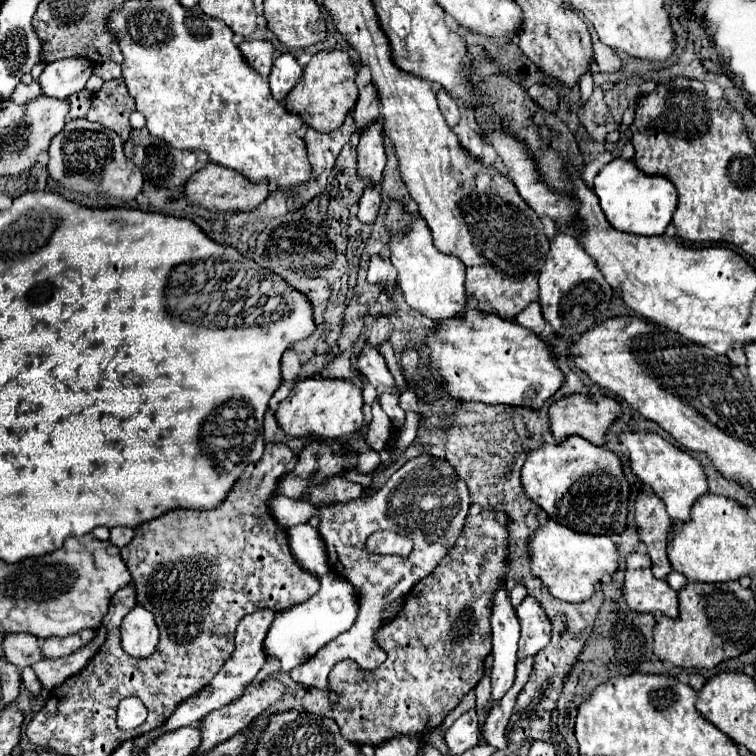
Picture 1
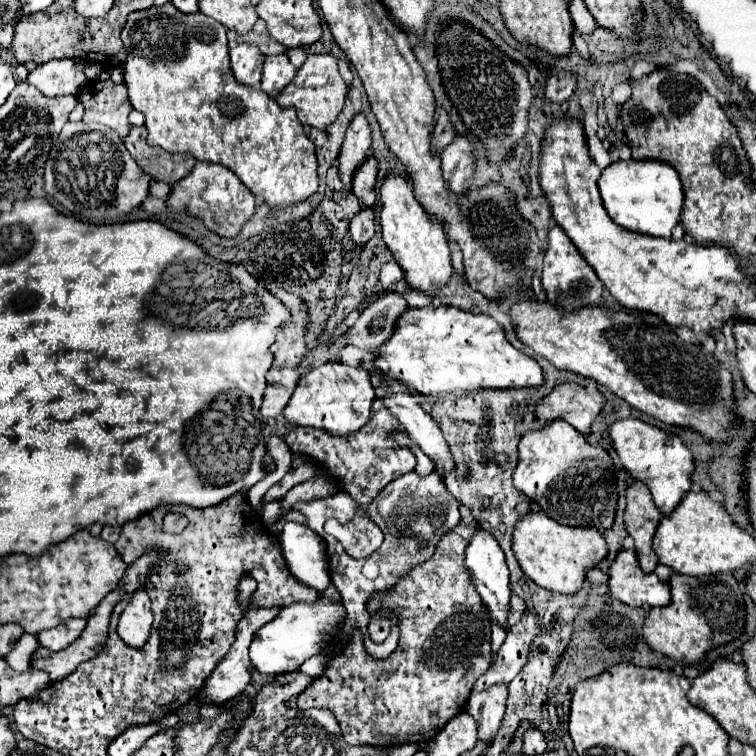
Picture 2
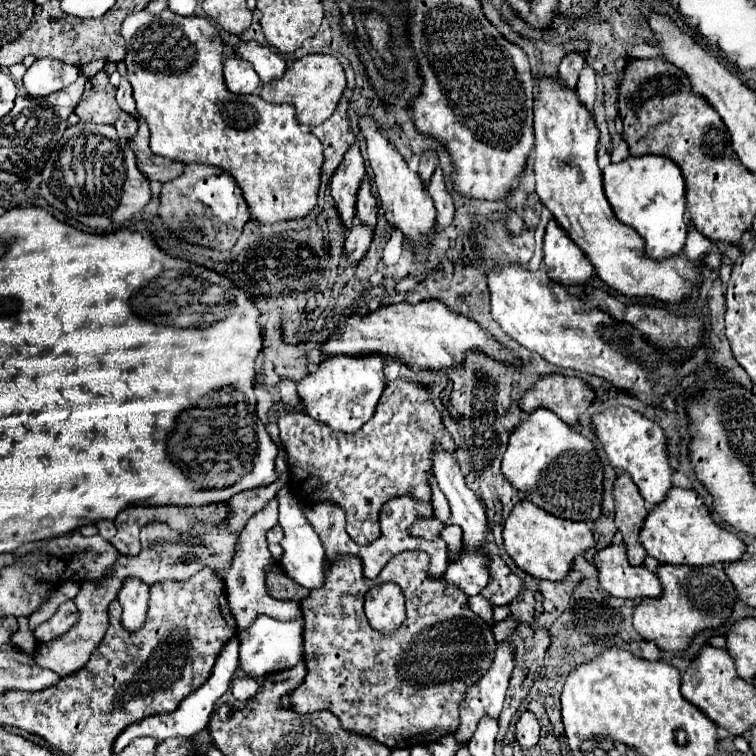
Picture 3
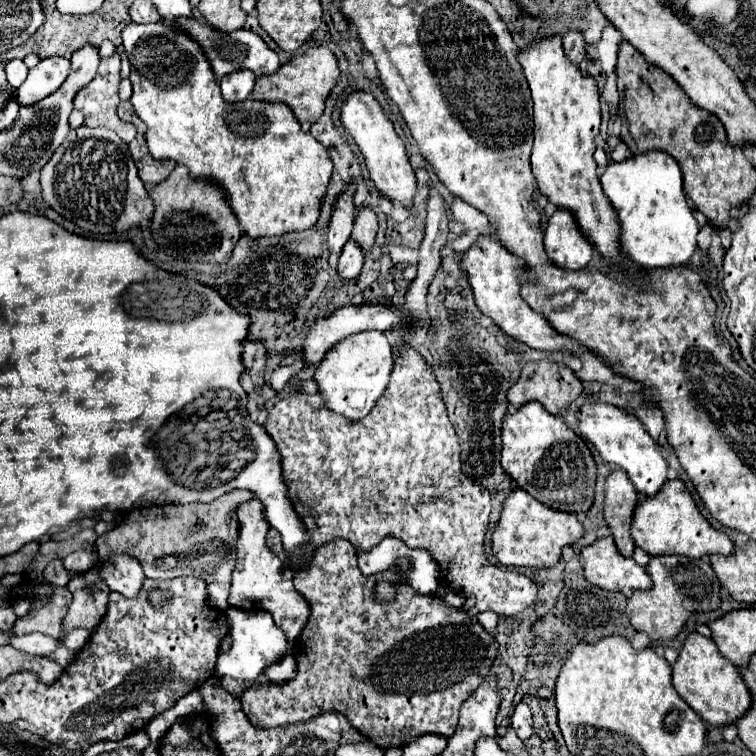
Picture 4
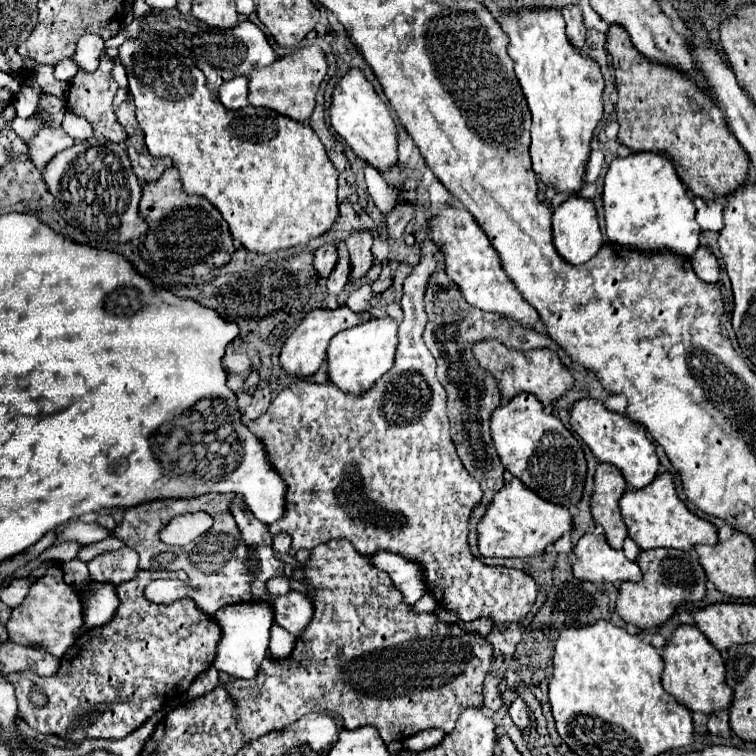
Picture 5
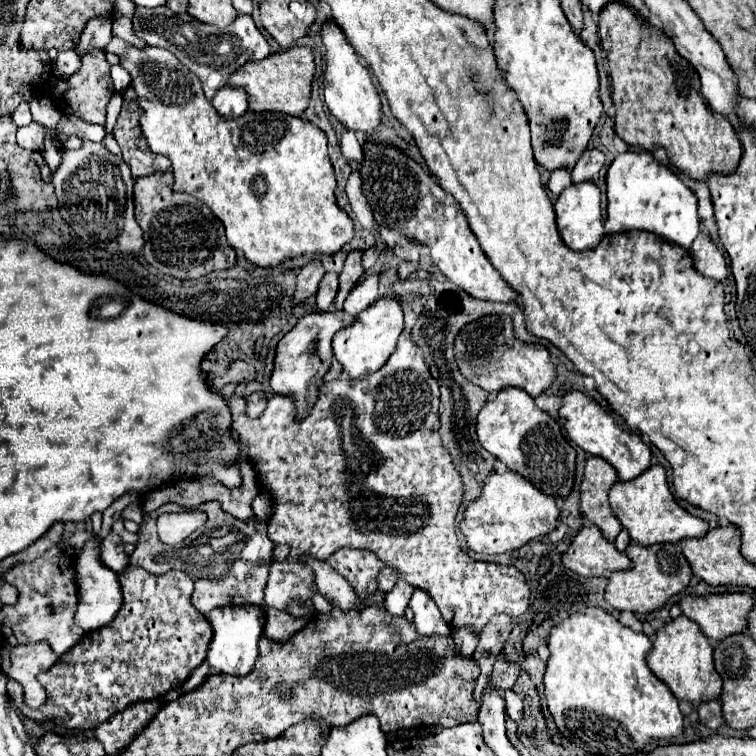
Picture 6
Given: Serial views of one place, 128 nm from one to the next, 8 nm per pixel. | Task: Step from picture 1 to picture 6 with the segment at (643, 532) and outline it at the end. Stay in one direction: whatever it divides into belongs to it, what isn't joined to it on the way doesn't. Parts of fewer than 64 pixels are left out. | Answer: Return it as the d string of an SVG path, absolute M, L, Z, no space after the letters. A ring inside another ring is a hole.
M588 458L582 482L582 514L596 524L610 542L614 542L622 530L622 524L608 502L608 492L616 482L618 474L604 458Z

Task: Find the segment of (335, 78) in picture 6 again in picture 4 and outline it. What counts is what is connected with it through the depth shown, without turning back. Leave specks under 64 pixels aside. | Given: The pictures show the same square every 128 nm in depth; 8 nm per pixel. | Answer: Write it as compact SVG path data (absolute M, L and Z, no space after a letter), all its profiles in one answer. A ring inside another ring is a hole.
M372 92L350 94L346 98L346 102L342 104L340 118L342 118L342 124L344 124L346 132L354 138L360 152L364 154L366 166L368 166L372 182L376 184L376 190L382 196L386 196L390 202L398 202L406 210L410 210L412 204L414 204L414 192L416 192L414 168L408 162L406 148L404 148L402 140L394 132L392 122L386 118L386 114L382 112L382 108L380 108L378 100L372 96Z

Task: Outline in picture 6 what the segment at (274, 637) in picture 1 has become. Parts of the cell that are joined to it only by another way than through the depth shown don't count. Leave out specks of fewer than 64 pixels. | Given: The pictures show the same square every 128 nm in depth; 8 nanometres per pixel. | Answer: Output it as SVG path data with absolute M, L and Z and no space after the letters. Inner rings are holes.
M228 606L228 608L214 608L206 614L214 628L214 638L210 642L206 662L216 670L232 676L246 676L252 672L254 662L258 658L258 640L264 634L266 614L260 606Z

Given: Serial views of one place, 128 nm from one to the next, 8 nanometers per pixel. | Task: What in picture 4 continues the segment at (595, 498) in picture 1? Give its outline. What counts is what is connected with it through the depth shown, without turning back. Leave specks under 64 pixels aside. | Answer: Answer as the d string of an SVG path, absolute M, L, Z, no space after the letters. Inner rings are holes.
M528 402L504 418L502 468L522 490L552 510L580 514L594 502L596 462L588 444L542 404Z

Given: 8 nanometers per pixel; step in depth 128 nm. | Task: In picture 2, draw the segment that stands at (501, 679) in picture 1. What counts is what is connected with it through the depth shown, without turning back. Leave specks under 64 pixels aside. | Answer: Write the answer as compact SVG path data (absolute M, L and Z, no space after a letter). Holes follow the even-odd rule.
M480 524L476 530L476 536L472 538L472 542L466 548L466 568L468 572L472 572L472 584L476 584L478 594L482 596L492 622L496 622L498 626L502 626L506 632L510 630L508 624L508 614L510 614L510 580L508 580L508 566L504 562L504 552L502 548L496 544L494 536L490 534L490 528ZM494 684L488 690L470 694L466 702L466 712L476 720L480 740L490 740L500 728L506 710L506 698L508 698L506 684Z

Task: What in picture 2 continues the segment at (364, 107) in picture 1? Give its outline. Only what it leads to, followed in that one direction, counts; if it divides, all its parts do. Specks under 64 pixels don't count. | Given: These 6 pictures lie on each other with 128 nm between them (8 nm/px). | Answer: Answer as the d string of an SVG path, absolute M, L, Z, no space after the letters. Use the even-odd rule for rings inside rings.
M358 112L346 130L346 138L344 138L342 152L340 152L340 176L346 186L352 184L350 182L352 172L354 168L358 168L358 164L364 162L364 156L370 152L370 144L372 144L370 124L366 116Z

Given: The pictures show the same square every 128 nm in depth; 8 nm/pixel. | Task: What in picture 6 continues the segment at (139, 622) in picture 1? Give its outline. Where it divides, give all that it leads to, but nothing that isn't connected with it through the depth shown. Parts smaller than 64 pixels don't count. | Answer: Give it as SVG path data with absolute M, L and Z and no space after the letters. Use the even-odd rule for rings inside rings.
M108 534L100 546L100 562L112 572L120 574L128 566L128 554L122 548L122 540L116 534Z

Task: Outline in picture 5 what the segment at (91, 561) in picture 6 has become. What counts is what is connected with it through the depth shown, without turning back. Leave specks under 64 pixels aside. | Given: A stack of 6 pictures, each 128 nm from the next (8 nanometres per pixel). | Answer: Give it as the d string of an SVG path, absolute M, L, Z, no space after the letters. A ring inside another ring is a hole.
M90 582L84 586L82 594L82 608L84 608L84 624L86 628L94 628L106 624L116 612L116 590L110 584Z

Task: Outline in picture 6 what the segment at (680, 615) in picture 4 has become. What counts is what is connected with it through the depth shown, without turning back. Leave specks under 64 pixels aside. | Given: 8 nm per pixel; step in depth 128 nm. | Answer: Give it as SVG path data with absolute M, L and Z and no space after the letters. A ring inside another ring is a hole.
M632 542L626 556L632 560L634 568L612 572L606 588L608 604L620 612L630 610L634 614L650 614L654 610L660 610L672 596L684 592L692 580L692 568L678 544L654 544L644 548Z

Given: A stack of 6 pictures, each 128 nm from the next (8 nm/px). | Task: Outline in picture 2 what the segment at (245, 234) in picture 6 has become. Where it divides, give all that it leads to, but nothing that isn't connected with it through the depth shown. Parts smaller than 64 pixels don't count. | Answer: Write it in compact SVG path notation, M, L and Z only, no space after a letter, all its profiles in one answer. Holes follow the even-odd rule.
M170 2L170 4L164 4L164 6L152 6L148 10L138 10L138 12L132 12L128 14L128 20L124 24L124 30L122 30L122 42L124 42L124 48L128 52L126 60L124 60L124 82L128 84L128 94L130 94L130 102L132 106L142 112L146 116L146 122L144 126L148 128L148 144L156 144L156 146L162 146L162 148L168 148L168 152L190 152L194 154L198 160L206 160L206 162L216 162L216 164L222 164L226 168L230 168L240 180L242 184L246 184L246 188L252 192L252 194L262 194L264 200L272 206L272 208L286 208L290 204L296 204L296 202L302 202L306 200L308 196L312 196L318 188L318 174L316 174L316 152L312 148L312 142L308 140L308 136L304 134L302 130L302 124L298 122L296 118L296 112L294 110L284 110L276 104L274 98L270 98L264 90L258 90L258 88L248 88L240 82L236 82L234 74L232 74L232 68L230 68L230 54L228 54L228 40L226 40L226 28L204 16L202 12L196 12L196 14L184 14L180 10L176 10L176 6Z

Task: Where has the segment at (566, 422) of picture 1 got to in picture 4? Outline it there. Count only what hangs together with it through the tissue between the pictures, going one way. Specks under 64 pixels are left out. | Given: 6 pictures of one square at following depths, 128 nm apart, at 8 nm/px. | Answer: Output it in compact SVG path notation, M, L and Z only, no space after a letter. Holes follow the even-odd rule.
M540 360L540 362L532 362L532 366L524 366L524 372L520 374L520 380L508 390L508 402L514 408L524 406L526 402L540 402L550 414L560 416L562 412L566 412L566 408L582 394L582 382L578 380L578 376L566 368L564 364L558 362L550 362L550 360Z

